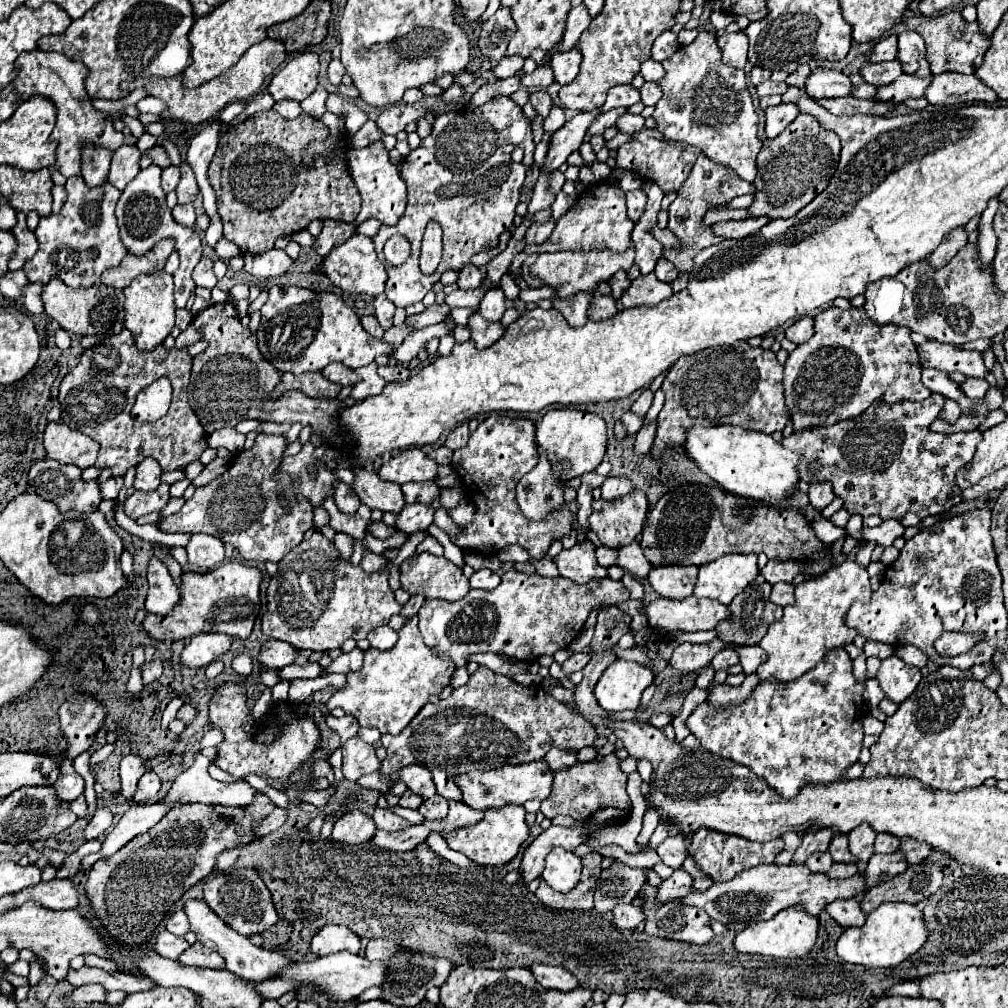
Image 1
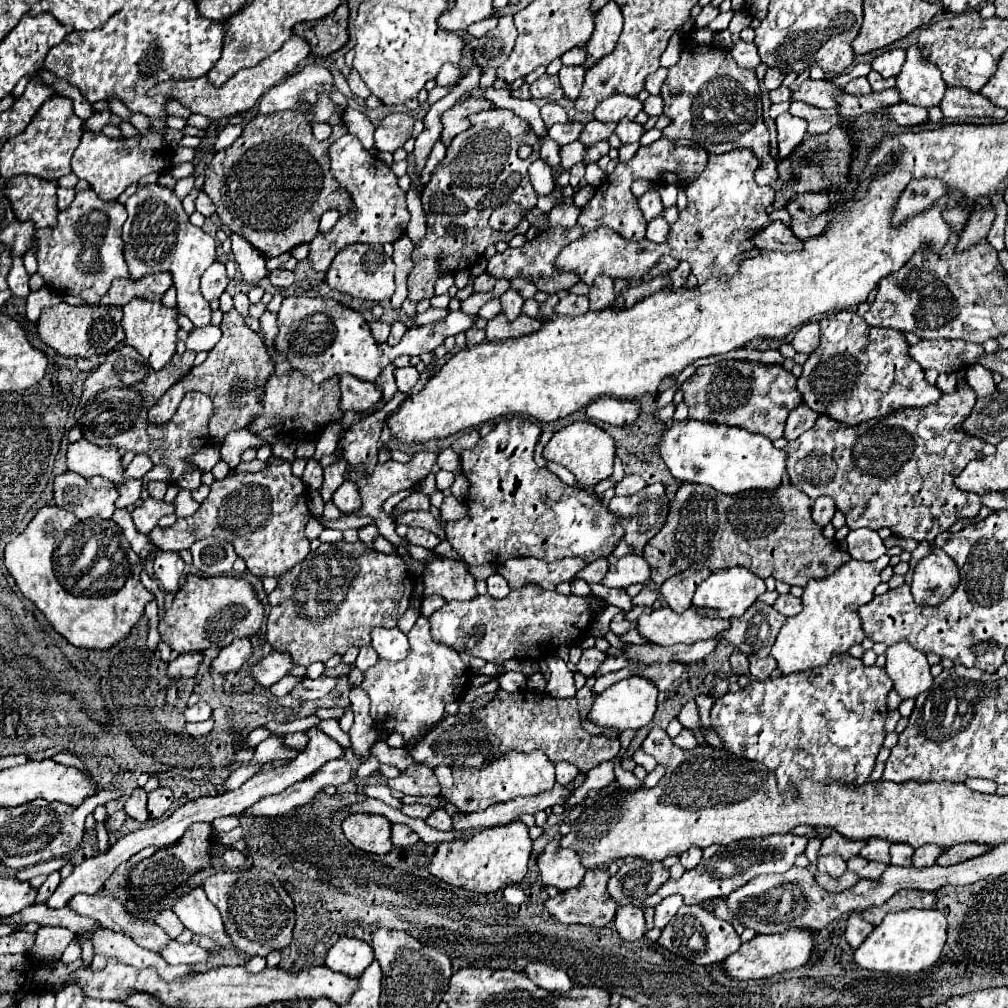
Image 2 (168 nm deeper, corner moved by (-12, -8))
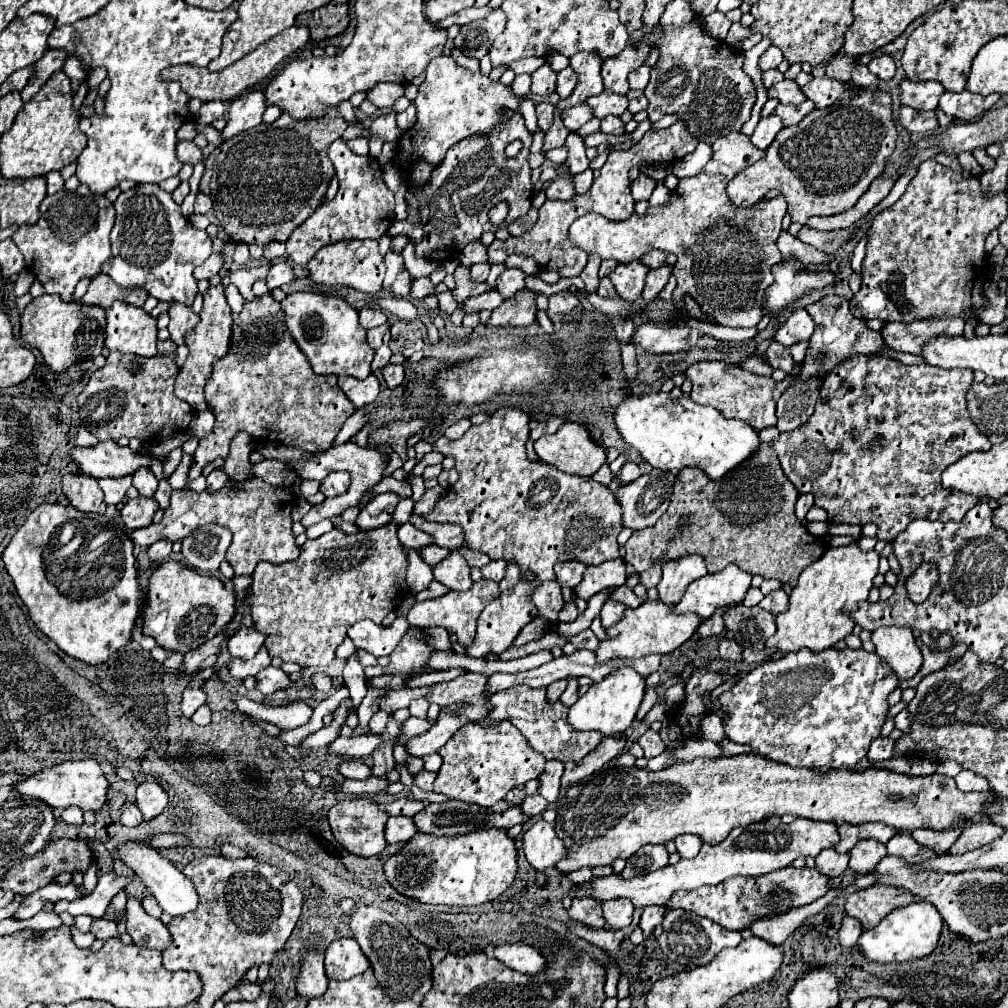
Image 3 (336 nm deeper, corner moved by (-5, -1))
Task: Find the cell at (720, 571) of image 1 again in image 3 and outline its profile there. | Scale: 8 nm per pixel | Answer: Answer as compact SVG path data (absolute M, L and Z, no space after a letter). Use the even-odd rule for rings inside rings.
M727 565L719 573L707 573L695 579L687 587L683 599L675 605L675 613L691 611L703 619L709 619L715 609L741 603L749 587L751 573L739 569L737 565Z

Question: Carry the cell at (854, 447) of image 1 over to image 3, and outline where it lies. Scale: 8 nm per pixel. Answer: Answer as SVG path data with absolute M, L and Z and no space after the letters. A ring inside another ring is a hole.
M855 357L847 363L843 363L839 369L835 369L835 373L831 373L831 377L827 377L827 381L823 381L821 385L821 393L819 393L819 401L815 405L815 413L809 417L807 423L803 423L799 429L789 431L789 433L781 433L775 441L773 441L773 449L777 451L777 457L781 461L783 473L787 475L787 479L799 489L799 493L811 493L815 495L815 505L823 507L829 513L829 523L841 525L841 523L849 523L849 525L867 525L867 523L875 523L879 527L877 539L879 541L893 541L903 529L907 529L907 525L915 519L929 519L929 521L961 521L961 517L965 517L965 513L977 505L977 497L971 497L967 493L959 493L953 489L945 489L941 485L941 473L957 463L961 457L965 457L971 451L987 451L991 449L989 439L979 433L979 429L971 423L969 411L967 411L967 391L971 389L973 383L973 371L971 369L939 369L939 367L931 367L931 365L903 365L895 359L889 357Z

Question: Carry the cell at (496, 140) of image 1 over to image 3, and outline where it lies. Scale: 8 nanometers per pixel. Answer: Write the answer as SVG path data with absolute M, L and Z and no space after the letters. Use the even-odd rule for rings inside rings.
M505 111L503 119L489 131L477 133L475 137L467 137L455 143L445 159L435 167L427 185L419 187L415 193L419 201L419 213L423 223L423 239L415 249L415 257L447 261L457 257L463 247L471 241L477 241L481 233L489 231L487 211L499 201L507 201L511 211L507 215L507 225L527 213L531 207L533 183L531 183L531 167L527 163L529 147L533 141L533 133L525 127L525 121L519 113ZM513 139L523 141L523 149L517 157L509 159L505 155L507 143Z

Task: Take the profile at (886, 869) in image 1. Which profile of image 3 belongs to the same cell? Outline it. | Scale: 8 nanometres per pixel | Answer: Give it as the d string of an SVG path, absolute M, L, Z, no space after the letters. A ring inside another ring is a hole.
M915 829L915 833L911 833L911 835L919 845L923 845L935 853L947 853L949 847L955 843L955 837L959 837L959 831L961 829L949 829L949 831L939 833L939 831L931 831L931 829Z

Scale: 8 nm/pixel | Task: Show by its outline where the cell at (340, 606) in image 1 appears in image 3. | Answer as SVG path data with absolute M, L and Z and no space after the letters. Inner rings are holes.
M397 523L385 525L375 531L361 531L359 535L347 535L341 529L333 529L301 547L301 555L287 563L259 563L251 583L251 617L255 629L265 633L265 647L271 657L293 661L301 667L327 667L335 659L335 649L347 637L347 629L361 619L381 623L385 615L397 609L401 597L407 591L405 585L407 553L397 539Z

